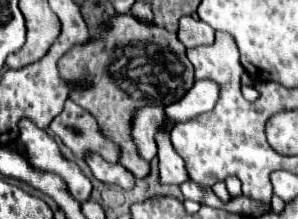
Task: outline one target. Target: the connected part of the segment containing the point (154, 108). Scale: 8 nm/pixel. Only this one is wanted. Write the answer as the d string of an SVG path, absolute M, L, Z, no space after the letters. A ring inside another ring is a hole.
M146 105L142 109L134 109L134 119L130 121L130 135L138 148L140 156L150 162L158 152L154 133L158 127L165 127L169 133L175 123L167 120L162 105Z

